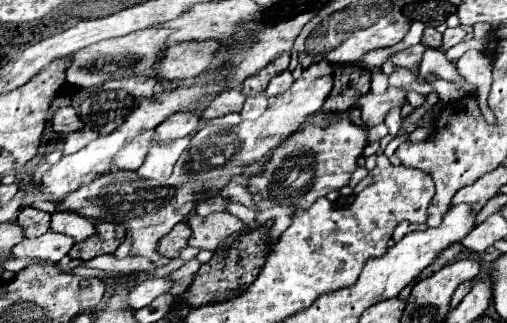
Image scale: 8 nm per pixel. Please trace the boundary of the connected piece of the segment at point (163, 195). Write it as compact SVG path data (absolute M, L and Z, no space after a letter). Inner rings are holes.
M319 61L307 67L307 71L303 71L303 75L283 95L271 97L267 111L259 119L241 121L233 129L215 129L213 125L207 125L197 131L189 143L189 149L179 157L173 175L165 183L143 179L135 171L111 171L91 181L91 185L85 185L83 189L67 195L59 209L71 209L87 219L119 221L131 233L131 255L143 255L155 267L163 267L169 263L169 259L157 253L161 237L167 235L179 221L183 221L199 201L217 195L223 185L237 177L239 165L243 165L243 161L255 161L255 157L271 153L271 149L291 137L313 113L321 109L327 95L331 93L331 87L333 63ZM191 189L195 189L195 193L191 193ZM201 189L209 189L209 193L199 193Z

